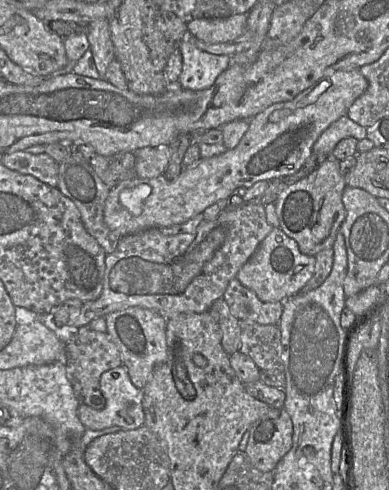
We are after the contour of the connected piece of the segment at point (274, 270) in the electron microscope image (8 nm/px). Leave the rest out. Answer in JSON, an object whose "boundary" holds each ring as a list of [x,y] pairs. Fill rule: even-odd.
{"boundary":[[[273,227],[272,231],[261,242],[251,258],[237,274],[242,285],[253,291],[263,302],[284,302],[301,292],[312,278],[315,271],[314,256],[303,254],[297,242],[286,235],[283,230]]]}

